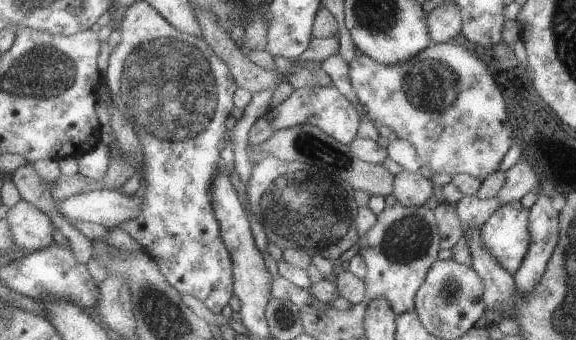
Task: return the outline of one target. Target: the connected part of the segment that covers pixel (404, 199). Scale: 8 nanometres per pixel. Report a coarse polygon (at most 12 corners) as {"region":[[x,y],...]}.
{"region":[[419,172],[393,174],[398,204],[426,205],[432,186]]}

